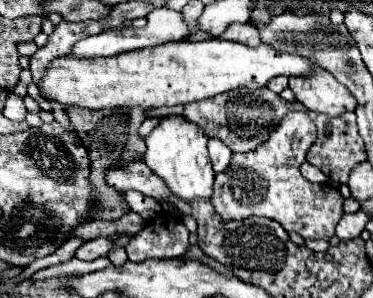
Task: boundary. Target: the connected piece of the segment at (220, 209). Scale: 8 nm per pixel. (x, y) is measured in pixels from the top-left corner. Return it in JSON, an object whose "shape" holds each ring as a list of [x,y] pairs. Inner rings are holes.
{"shape":[[[297,111],[287,113],[265,143],[261,143],[253,151],[235,153],[231,157],[229,167],[215,175],[213,195],[209,199],[215,207],[215,211],[225,221],[247,219],[247,217],[253,217],[253,215],[269,217],[269,219],[275,219],[277,223],[281,223],[287,231],[299,233],[303,239],[327,239],[329,241],[335,235],[337,221],[343,217],[343,195],[339,193],[339,189],[335,189],[327,183],[321,183],[321,185],[309,183],[299,171],[299,167],[305,161],[305,155],[307,155],[307,151],[309,151],[309,147],[313,145],[315,139],[317,139],[317,127],[307,113],[297,113]]]}

